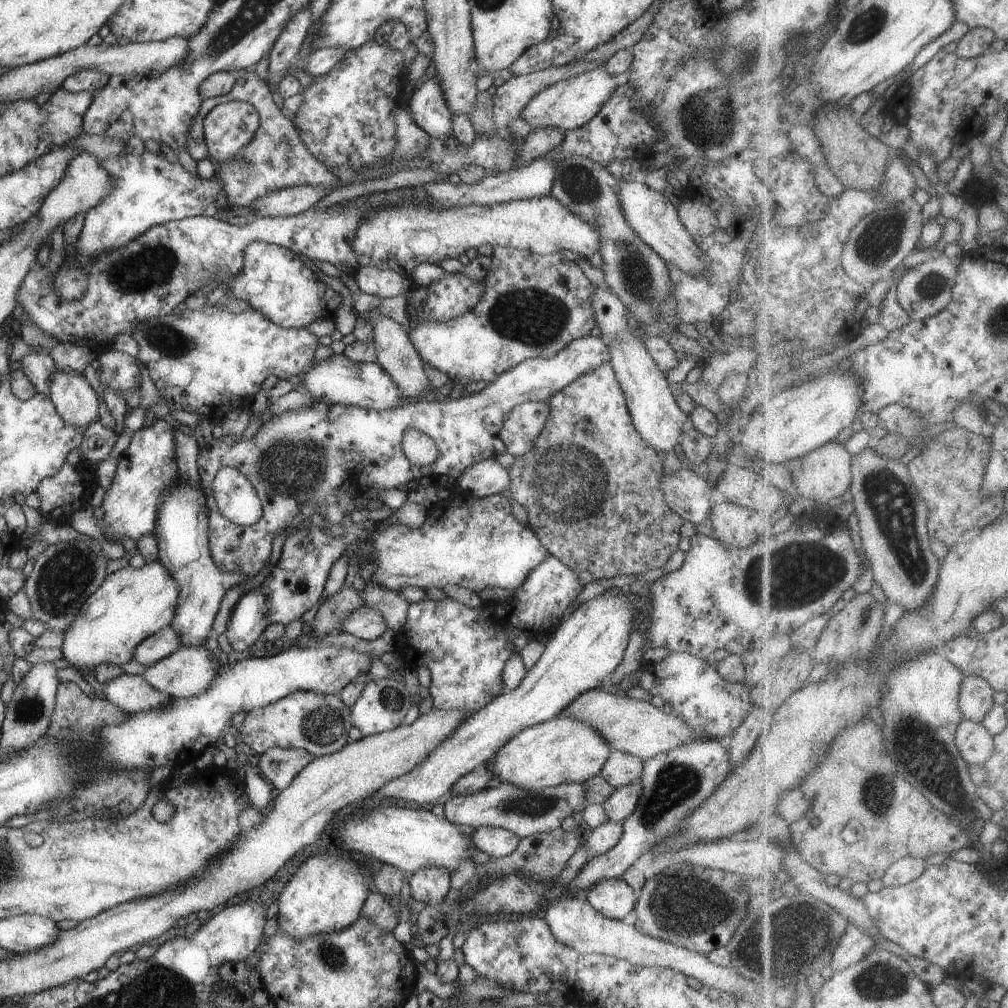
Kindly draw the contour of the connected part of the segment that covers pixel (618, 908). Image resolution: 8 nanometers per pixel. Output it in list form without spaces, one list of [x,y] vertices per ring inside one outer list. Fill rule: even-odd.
[[[621,877],[599,882],[585,893],[586,900],[596,912],[616,920],[622,920],[639,899],[639,892],[632,889]]]

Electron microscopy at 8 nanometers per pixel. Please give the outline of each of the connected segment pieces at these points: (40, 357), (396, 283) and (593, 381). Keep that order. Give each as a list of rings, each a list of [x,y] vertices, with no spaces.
[[[31,350],[20,358],[24,374],[31,380],[35,391],[41,395],[50,394],[50,383],[57,373],[56,363],[50,353]]]
[[[359,267],[354,272],[356,284],[362,293],[388,298],[407,294],[412,282],[405,274],[376,267]]]
[[[610,363],[598,365],[590,372],[582,373],[576,380],[570,381],[570,384],[555,392],[548,403],[550,412],[540,436],[534,442],[534,446],[524,456],[517,457],[513,466],[507,470],[511,478],[509,490],[512,498],[527,508],[529,512],[529,520],[526,525],[534,531],[549,554],[555,556],[562,564],[575,572],[583,585],[589,584],[591,586],[596,580],[603,578],[608,580],[608,578],[622,576],[622,574],[624,576],[626,574],[643,574],[648,570],[661,568],[672,556],[672,553],[679,550],[678,542],[680,542],[681,537],[679,530],[684,524],[684,520],[667,505],[665,494],[661,491],[660,479],[663,473],[665,454],[651,447],[636,430],[627,409],[624,393]]]

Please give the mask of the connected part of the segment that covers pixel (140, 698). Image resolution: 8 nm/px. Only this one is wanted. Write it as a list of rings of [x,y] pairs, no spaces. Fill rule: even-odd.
[[[124,673],[96,687],[101,696],[119,706],[126,714],[159,709],[172,700],[150,686],[142,675]]]

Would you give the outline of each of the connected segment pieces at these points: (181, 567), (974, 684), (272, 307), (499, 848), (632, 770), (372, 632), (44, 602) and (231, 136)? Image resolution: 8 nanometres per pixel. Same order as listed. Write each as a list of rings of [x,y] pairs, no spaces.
[[[178,476],[178,483],[172,483],[160,496],[157,504],[157,515],[153,535],[157,540],[157,558],[178,585],[178,600],[173,613],[171,627],[181,636],[182,645],[189,647],[205,646],[205,640],[214,635],[212,623],[218,614],[220,603],[225,592],[241,580],[248,579],[244,575],[220,570],[211,557],[208,542],[210,512],[206,506],[206,497],[202,486],[192,481],[182,481]]]
[[[966,677],[961,694],[961,707],[966,718],[983,723],[997,705],[994,698],[996,691],[992,683],[984,677]]]
[[[262,241],[251,242],[243,248],[243,266],[237,273],[210,281],[201,290],[210,293],[215,288],[218,288],[218,286],[222,286],[222,284],[228,286],[226,293],[228,299],[244,300],[250,308],[260,311],[268,320],[275,322],[278,326],[285,329],[307,327],[317,318],[322,320],[328,314],[330,316],[333,315],[334,320],[335,312],[342,300],[340,294],[328,288],[326,283],[316,280],[315,271],[310,266],[306,267],[295,252],[288,250],[286,247]]]
[[[478,827],[471,840],[475,848],[491,858],[505,857],[516,850],[520,837],[502,827]]]
[[[612,751],[601,768],[601,775],[615,789],[622,788],[643,775],[643,760],[630,753]]]
[[[364,604],[347,615],[342,624],[341,632],[348,632],[360,640],[370,642],[370,640],[380,638],[386,632],[386,628],[387,624],[382,613],[378,609]]]
[[[82,540],[62,541],[49,545],[36,557],[32,573],[23,584],[30,599],[33,618],[44,622],[46,629],[64,632],[71,620],[78,614],[79,606],[102,584],[106,574],[106,563],[97,540],[89,544]]]
[[[232,101],[215,106],[203,120],[204,139],[209,148],[209,158],[214,164],[242,154],[242,147],[248,144],[259,127],[259,114],[254,105],[244,101]]]

